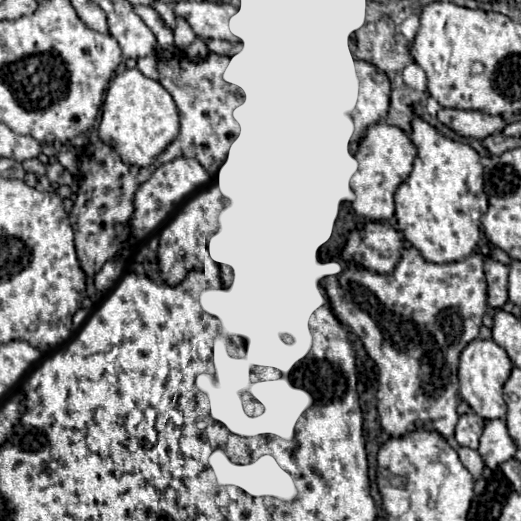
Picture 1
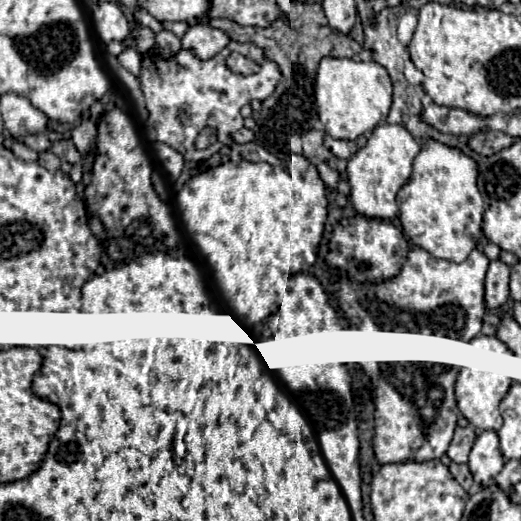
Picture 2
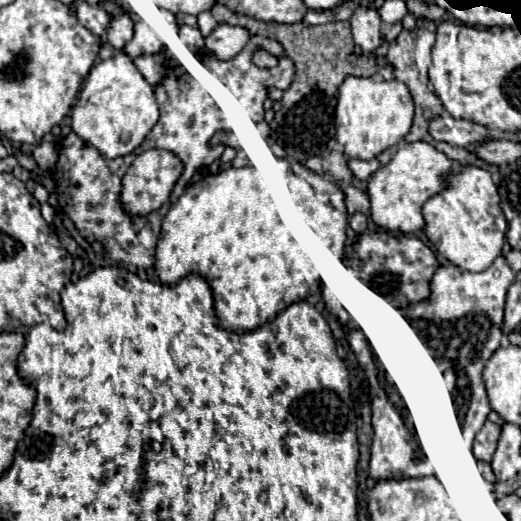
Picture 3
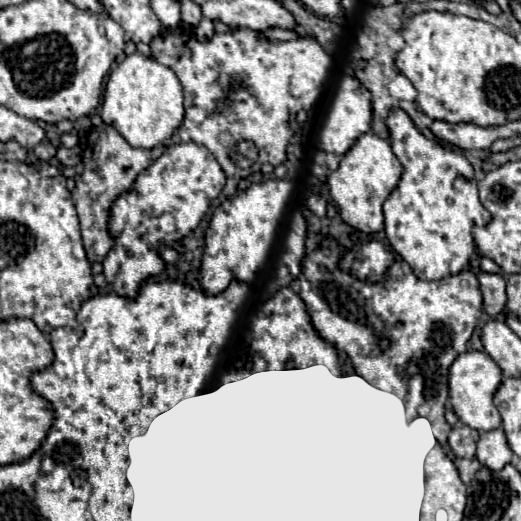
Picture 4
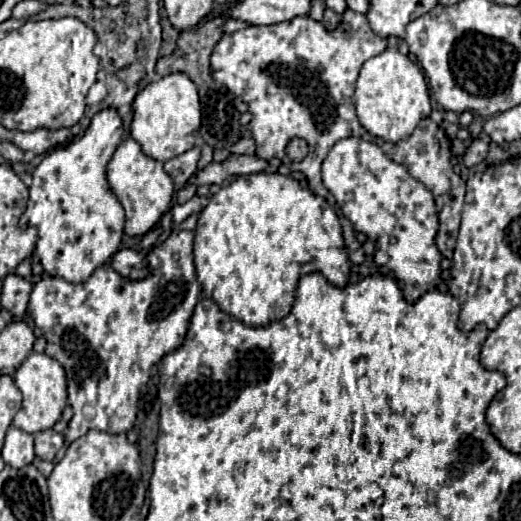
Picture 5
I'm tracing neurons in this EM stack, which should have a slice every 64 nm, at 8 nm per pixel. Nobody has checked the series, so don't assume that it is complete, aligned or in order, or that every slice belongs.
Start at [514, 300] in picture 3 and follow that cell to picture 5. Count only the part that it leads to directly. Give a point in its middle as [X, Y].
[14, 292]

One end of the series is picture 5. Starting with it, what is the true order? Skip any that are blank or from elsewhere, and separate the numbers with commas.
5, 4, 1, 2, 3

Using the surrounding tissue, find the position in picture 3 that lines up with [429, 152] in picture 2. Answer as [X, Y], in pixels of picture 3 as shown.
[450, 164]

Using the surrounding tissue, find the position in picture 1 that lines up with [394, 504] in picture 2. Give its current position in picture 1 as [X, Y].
[403, 487]

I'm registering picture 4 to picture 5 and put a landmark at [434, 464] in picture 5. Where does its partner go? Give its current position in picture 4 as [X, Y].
[100, 469]

